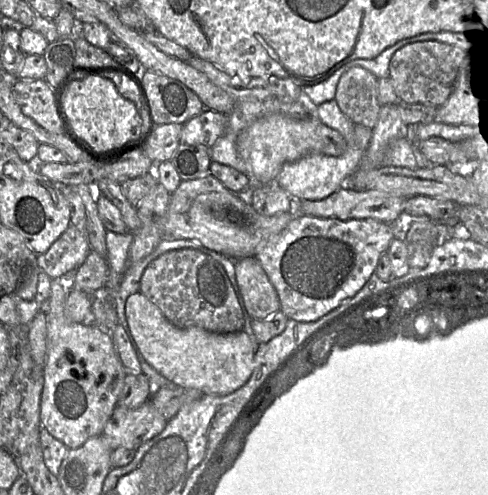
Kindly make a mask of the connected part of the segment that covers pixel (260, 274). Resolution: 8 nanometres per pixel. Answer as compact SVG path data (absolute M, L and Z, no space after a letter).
M256 257L234 261L237 285L248 315L264 320L281 310L278 293Z

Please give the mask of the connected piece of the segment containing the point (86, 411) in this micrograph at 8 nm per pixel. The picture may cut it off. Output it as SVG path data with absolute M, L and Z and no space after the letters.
M54 278L51 279L50 296L46 303L41 303L45 307L47 316L47 361L43 371L43 388L40 398L40 422L43 428L45 428L53 437L60 440L69 449L75 449L84 444L89 438L97 435L101 435L104 427L111 417L115 406L118 404L118 398L124 386L125 377L127 375L121 360L117 354L115 345L113 343L110 331L105 327L98 327L95 325L86 325L83 323L77 323L69 321L64 315L65 301L71 292L68 286L66 286L66 278Z

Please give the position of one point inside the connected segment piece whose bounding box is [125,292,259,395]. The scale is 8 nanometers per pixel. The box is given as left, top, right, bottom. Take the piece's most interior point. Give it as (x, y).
(214, 363)

